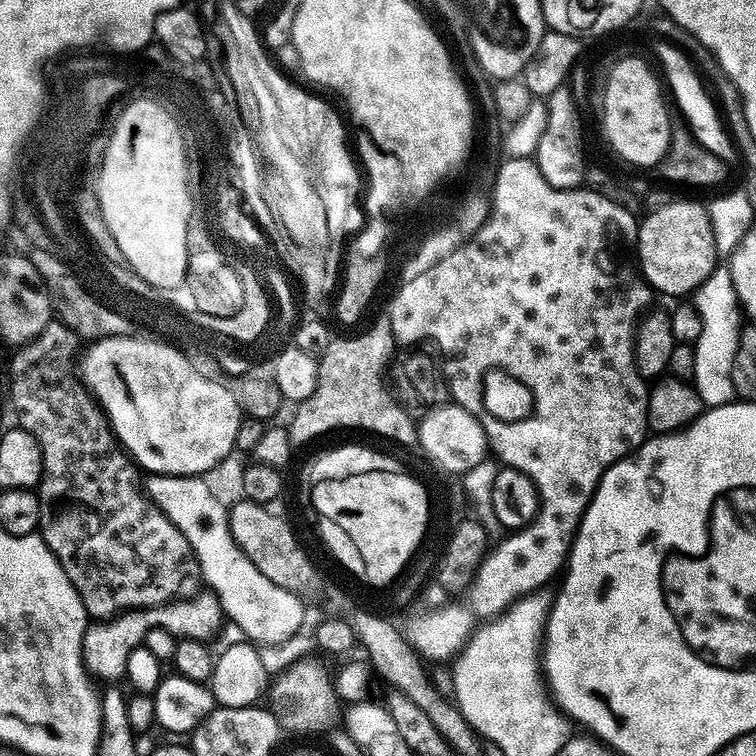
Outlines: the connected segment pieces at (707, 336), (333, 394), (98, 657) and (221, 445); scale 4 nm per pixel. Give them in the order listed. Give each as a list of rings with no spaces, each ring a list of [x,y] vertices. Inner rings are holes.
[[[726,270],[711,272],[694,293],[694,303],[702,318],[702,334],[695,342],[694,387],[702,398],[705,409],[717,408],[733,403],[737,399],[736,387],[732,381],[734,358],[742,339],[742,309],[732,285],[732,275]]]
[[[380,318],[369,332],[361,336],[344,336],[341,340],[340,337],[333,338],[330,346],[326,346],[326,354],[318,358],[320,377],[314,394],[299,401],[295,405],[296,413],[292,421],[287,421],[288,437],[293,445],[308,444],[335,428],[361,428],[364,432],[385,436],[396,444],[415,445],[418,440],[417,421],[412,421],[400,409],[401,401],[394,395],[390,384],[388,389],[384,381],[388,363],[392,360],[392,348],[392,323],[387,318]]]
[[[201,590],[184,600],[169,600],[166,604],[159,604],[157,608],[125,610],[111,618],[89,623],[84,631],[84,667],[97,681],[116,682],[116,679],[125,675],[127,659],[134,649],[143,645],[148,631],[161,628],[177,638],[208,642],[225,620],[224,610],[211,590]]]
[[[134,338],[127,343],[88,346],[84,353],[82,372],[87,387],[97,404],[104,409],[120,447],[145,473],[203,477],[205,472],[235,449],[242,419],[239,402],[224,382],[202,377],[198,374],[196,364],[172,345],[155,338]]]

